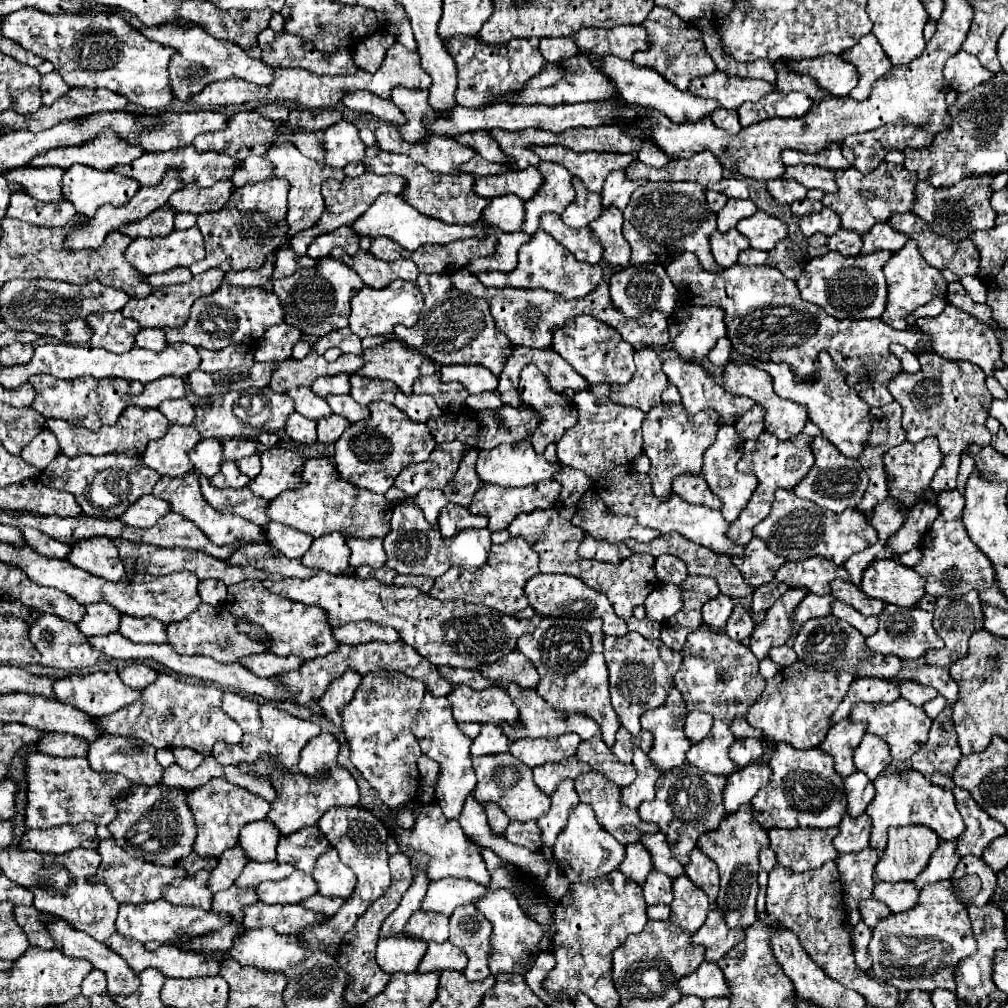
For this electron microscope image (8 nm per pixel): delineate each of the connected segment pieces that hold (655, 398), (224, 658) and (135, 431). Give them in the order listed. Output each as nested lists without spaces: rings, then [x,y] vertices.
[[[641,348],[635,352],[637,372],[629,384],[613,384],[611,400],[621,406],[635,406],[643,412],[661,404],[661,394],[667,388],[669,380],[661,370],[661,364],[669,358],[677,358],[675,350],[649,350]]]
[[[201,604],[189,618],[167,626],[169,644],[177,654],[187,656],[209,656],[217,662],[237,662],[241,656],[265,652],[265,644],[257,642],[235,630],[235,618],[227,612],[225,606],[209,606]]]
[[[127,406],[125,412],[119,416],[117,424],[105,426],[99,432],[89,432],[87,428],[77,428],[73,424],[67,424],[65,420],[47,420],[47,428],[55,436],[59,436],[61,454],[65,454],[69,458],[75,458],[75,456],[81,456],[81,454],[99,456],[99,454],[111,454],[111,452],[123,452],[127,456],[141,456],[151,440],[165,436],[165,432],[169,428],[169,420],[159,410]]]

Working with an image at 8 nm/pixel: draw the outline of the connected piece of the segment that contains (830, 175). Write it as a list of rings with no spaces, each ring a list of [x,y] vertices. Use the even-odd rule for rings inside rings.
[[[787,166],[785,174],[781,176],[785,180],[795,180],[803,184],[805,188],[817,188],[823,192],[837,192],[835,186],[835,172],[821,168],[821,166]]]

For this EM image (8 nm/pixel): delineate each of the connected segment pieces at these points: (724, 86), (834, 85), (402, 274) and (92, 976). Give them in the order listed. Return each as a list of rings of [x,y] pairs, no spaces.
[[[713,72],[713,74],[703,76],[699,80],[693,80],[693,84],[689,84],[689,92],[691,94],[697,94],[701,98],[713,98],[723,108],[731,108],[731,110],[737,110],[747,100],[757,102],[761,96],[765,96],[765,94],[769,94],[773,90],[775,90],[775,86],[773,84],[765,84],[765,80],[737,80],[737,76],[725,76],[723,72]]]
[[[817,56],[817,60],[789,62],[789,68],[797,74],[807,74],[819,82],[821,88],[833,96],[847,96],[857,84],[857,68],[841,60],[841,56]]]
[[[335,248],[331,252],[331,256],[345,262],[349,268],[353,268],[361,276],[361,280],[371,288],[385,288],[387,284],[391,284],[397,278],[415,282],[417,274],[419,274],[413,260],[385,262],[385,260],[377,260],[367,250],[359,250],[355,256],[349,256],[349,254],[345,254],[343,248]]]
[[[91,970],[89,976],[83,980],[83,996],[95,996],[103,994],[107,988],[107,976],[101,970]]]

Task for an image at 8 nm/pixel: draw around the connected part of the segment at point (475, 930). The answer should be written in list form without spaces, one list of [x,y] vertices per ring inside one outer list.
[[[463,904],[451,914],[451,936],[449,942],[461,948],[469,962],[463,970],[465,978],[469,982],[479,982],[485,980],[489,972],[489,936],[491,936],[491,924],[477,912],[473,904]]]

